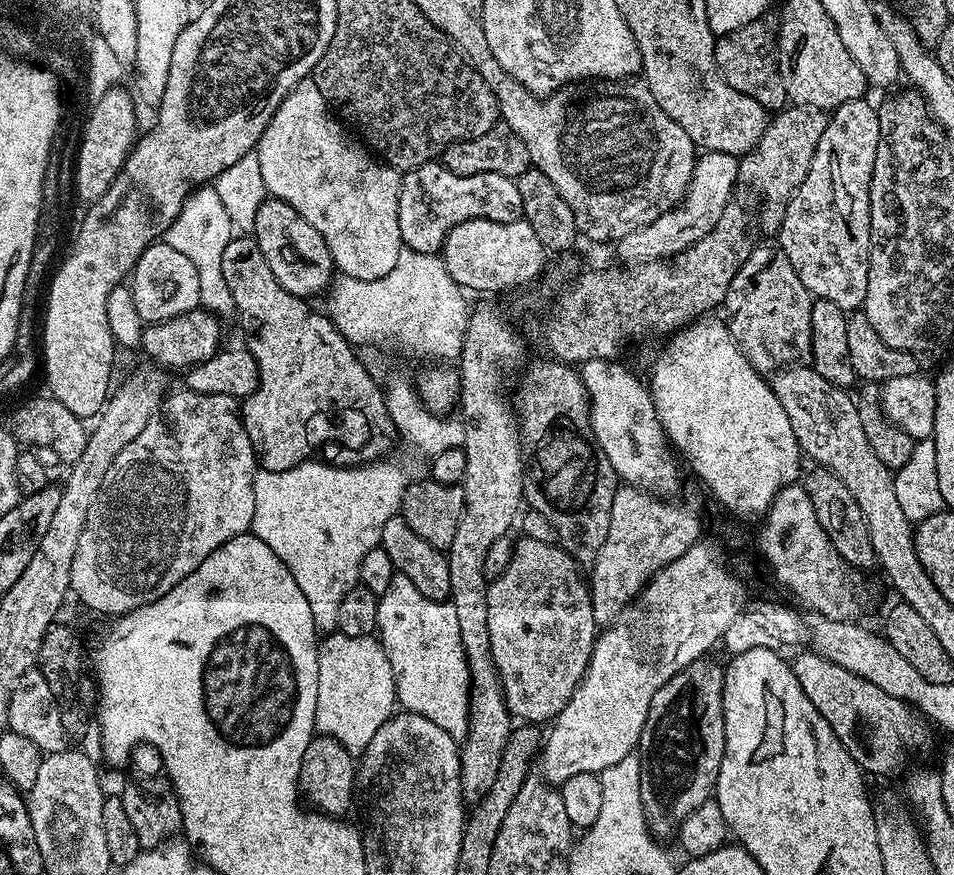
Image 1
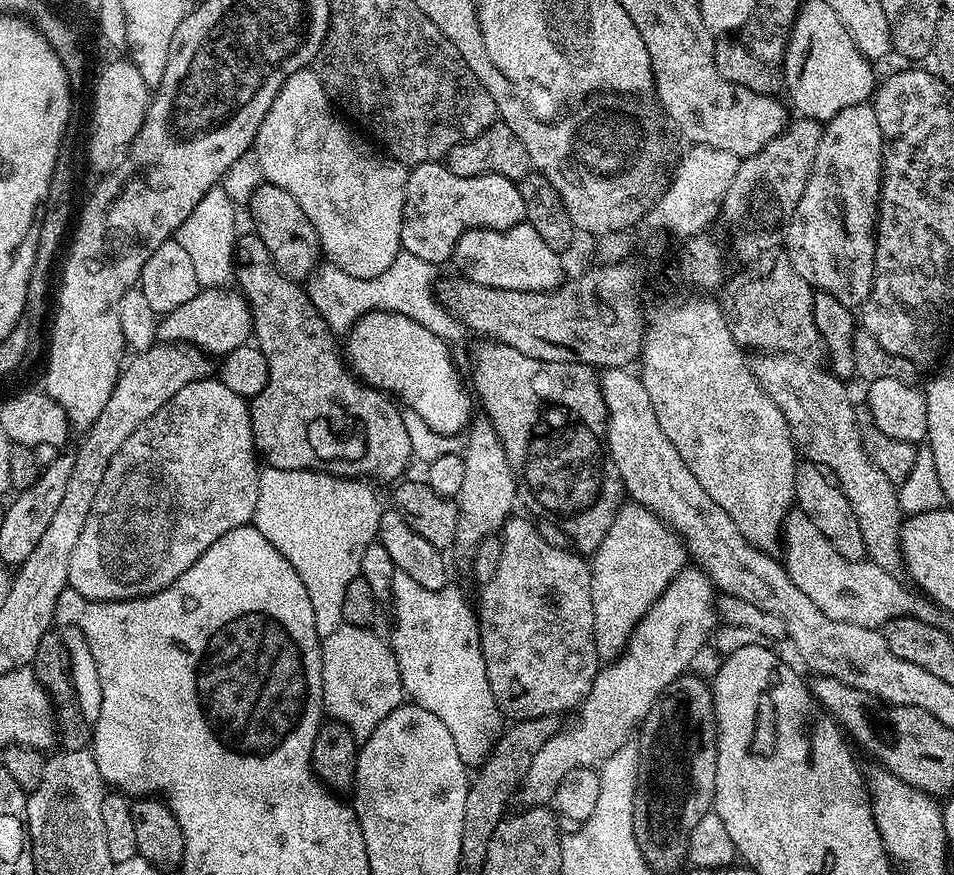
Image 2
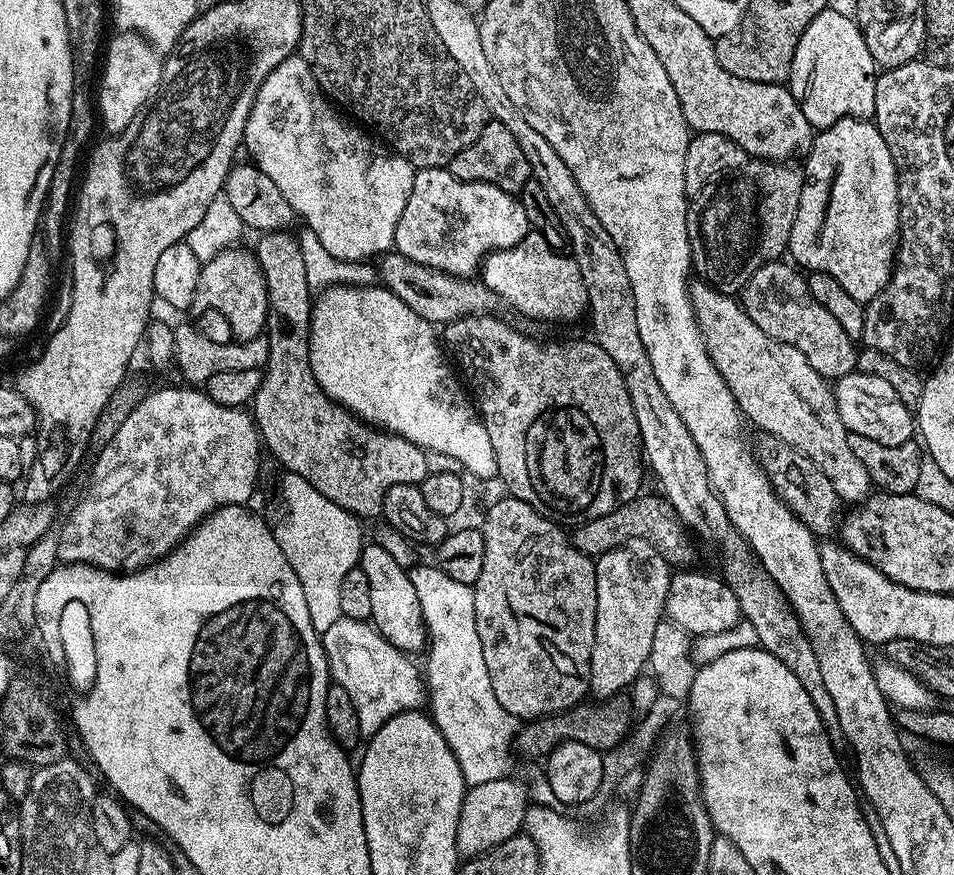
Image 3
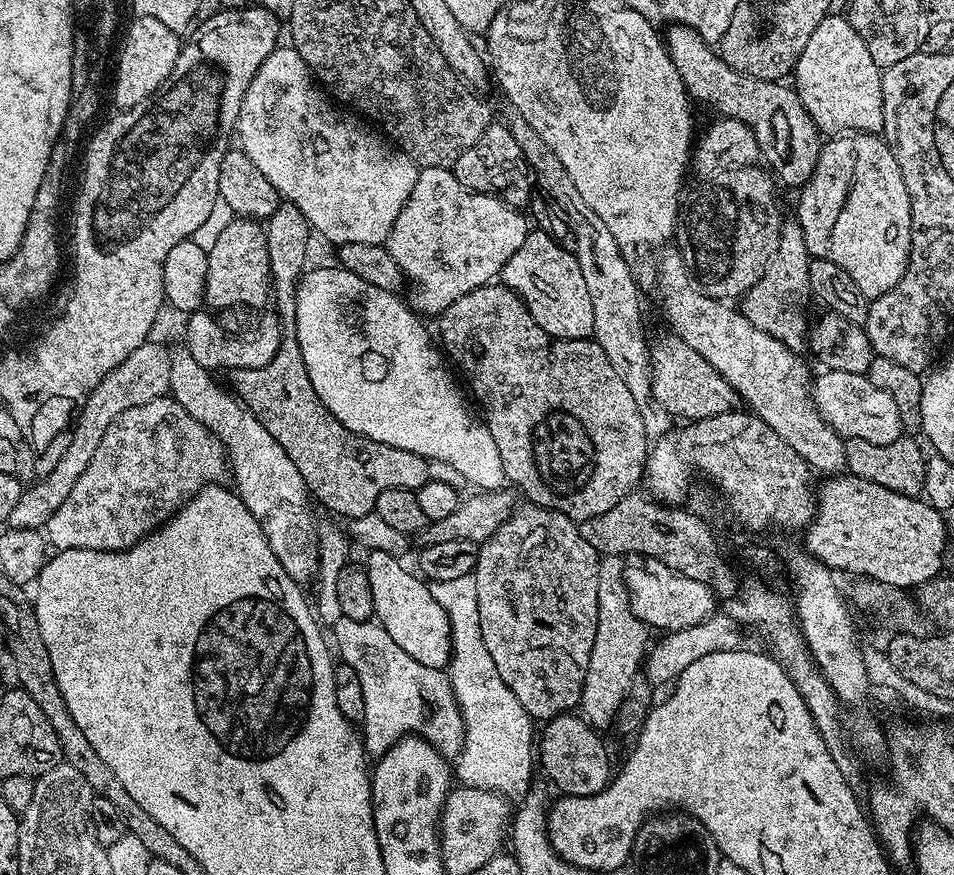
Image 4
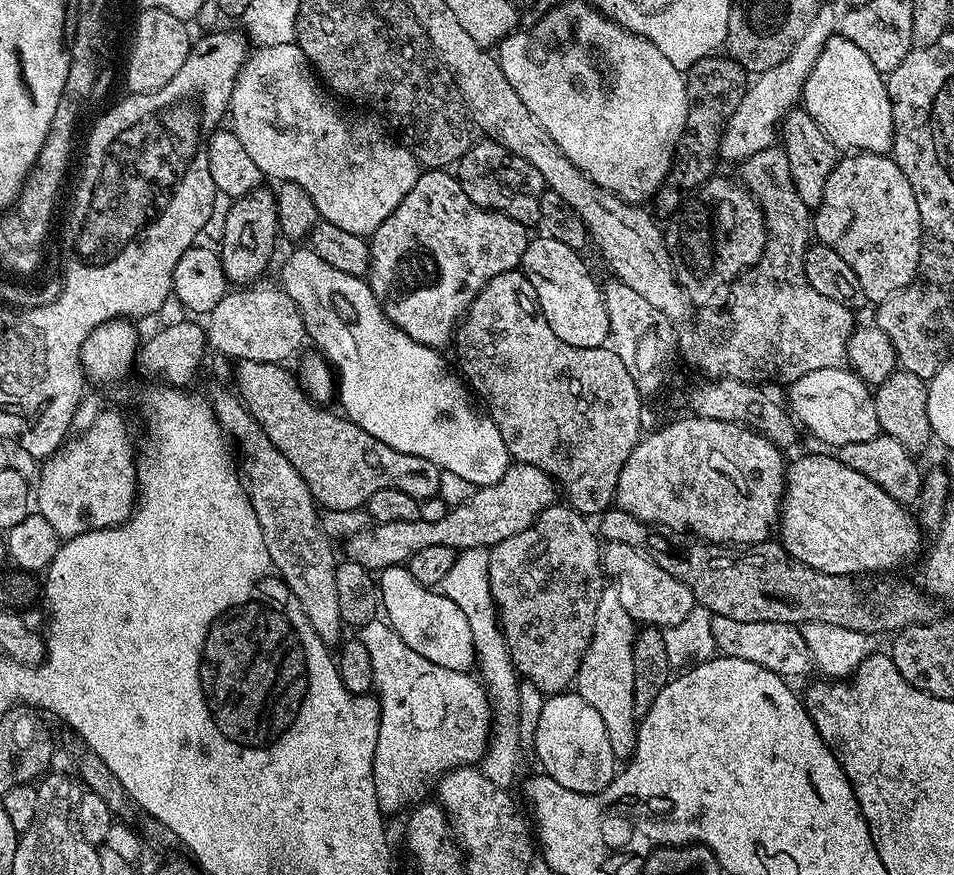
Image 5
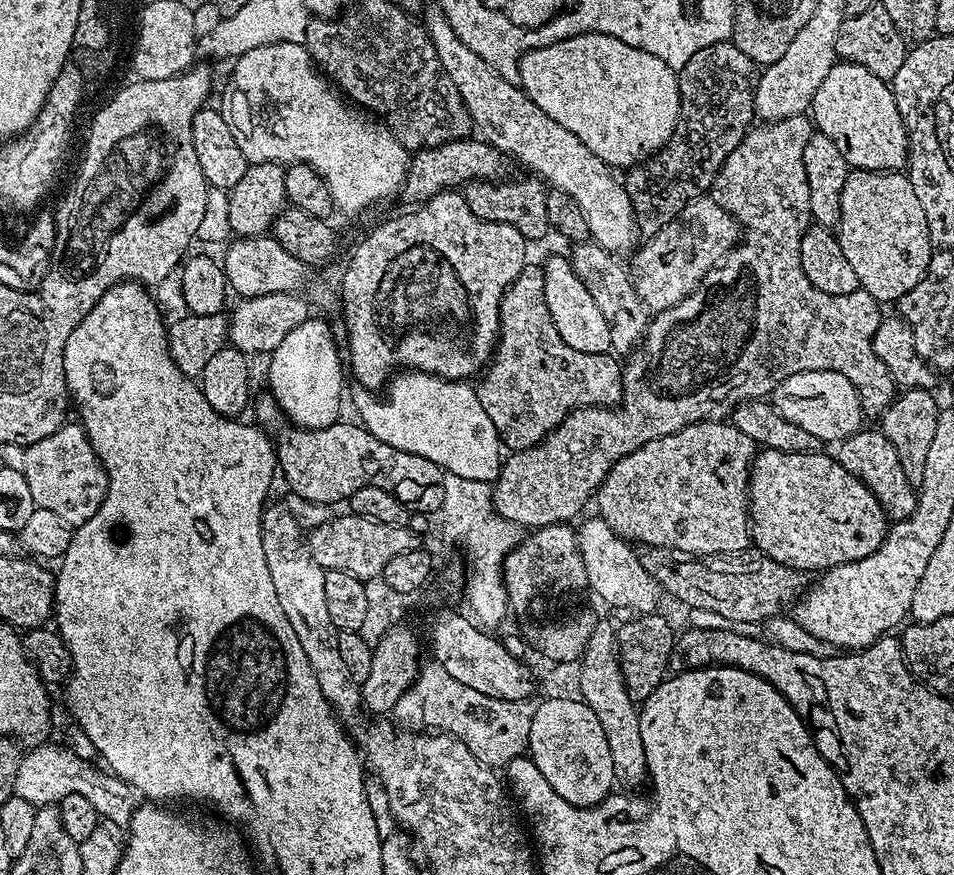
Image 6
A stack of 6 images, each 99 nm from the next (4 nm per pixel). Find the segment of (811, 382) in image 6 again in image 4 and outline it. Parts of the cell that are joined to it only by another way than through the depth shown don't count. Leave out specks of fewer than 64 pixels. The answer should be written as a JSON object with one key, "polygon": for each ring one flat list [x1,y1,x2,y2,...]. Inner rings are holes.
{"polygon":[[831,370,821,373,811,385,812,400,819,416,837,435,844,440,863,438,866,442,874,442,874,446,886,446,901,439,905,431,904,420,900,417,898,406,894,406,894,398,890,398,886,390,874,386,867,375]]}

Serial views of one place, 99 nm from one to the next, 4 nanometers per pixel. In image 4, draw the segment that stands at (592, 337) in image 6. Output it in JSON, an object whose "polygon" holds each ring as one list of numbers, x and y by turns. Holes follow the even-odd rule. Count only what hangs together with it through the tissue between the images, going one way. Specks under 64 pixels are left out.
{"polygon":[[539,230,529,231,526,242,514,250,514,255,510,257,510,262,500,271,499,279,504,287,509,288,511,292,523,300,524,305,530,310,534,322,546,334,556,340,586,340,592,336,594,330,594,308,591,306,589,291,586,288,585,279,582,278,581,267,578,266,576,255,572,250,559,240,550,238,544,232]]}

